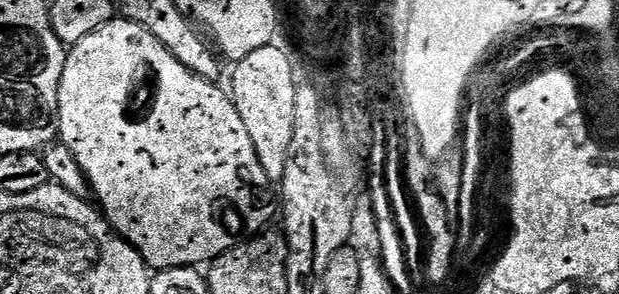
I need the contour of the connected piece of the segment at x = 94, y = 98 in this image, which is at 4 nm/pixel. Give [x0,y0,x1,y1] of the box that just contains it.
[58,16,278,271]

